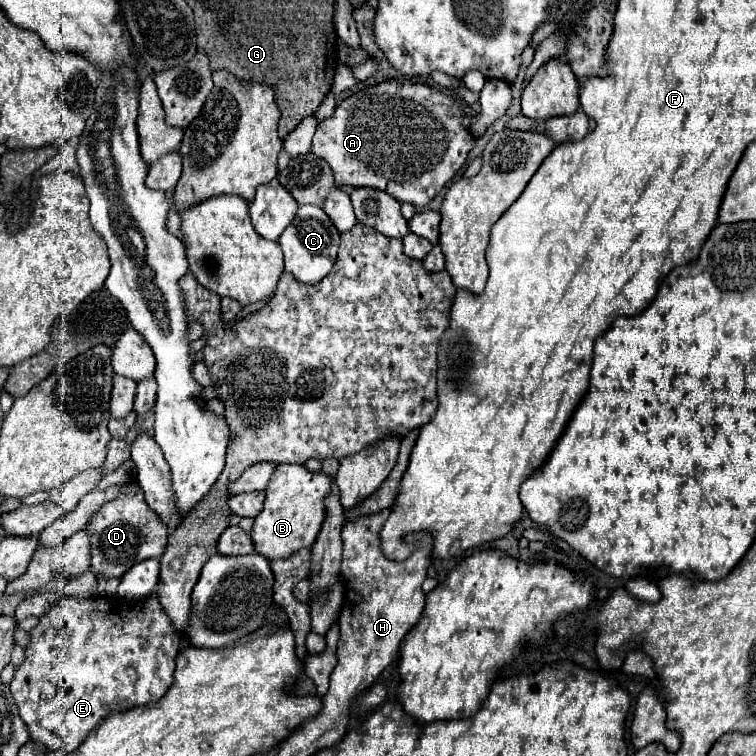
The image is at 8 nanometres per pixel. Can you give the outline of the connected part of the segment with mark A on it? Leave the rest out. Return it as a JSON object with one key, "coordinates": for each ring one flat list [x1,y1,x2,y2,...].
{"coordinates":[[406,77,388,79,344,99,330,119,318,123,310,151,330,165,338,187,352,185,382,189,400,203,412,203,420,209,452,181,474,147,472,133,462,125,464,115,466,111,462,109,462,103,450,93,430,89,426,83,412,83]]}

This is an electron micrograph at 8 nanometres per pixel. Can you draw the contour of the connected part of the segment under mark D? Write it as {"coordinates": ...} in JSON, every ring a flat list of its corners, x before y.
{"coordinates":[[136,481,126,483,126,489,118,499,102,505,88,527,92,541,90,569,102,573,104,577,122,577,134,563,158,559,168,543,168,527,154,515,154,511,150,511]]}

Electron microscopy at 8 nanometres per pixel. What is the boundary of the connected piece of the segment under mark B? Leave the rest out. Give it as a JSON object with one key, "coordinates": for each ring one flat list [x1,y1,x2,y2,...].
{"coordinates":[[278,465,266,487,264,509,256,515,250,533,256,551,268,559,282,559,302,547,312,547,326,517,324,499,330,493,330,483,328,475,312,473,304,465]]}

